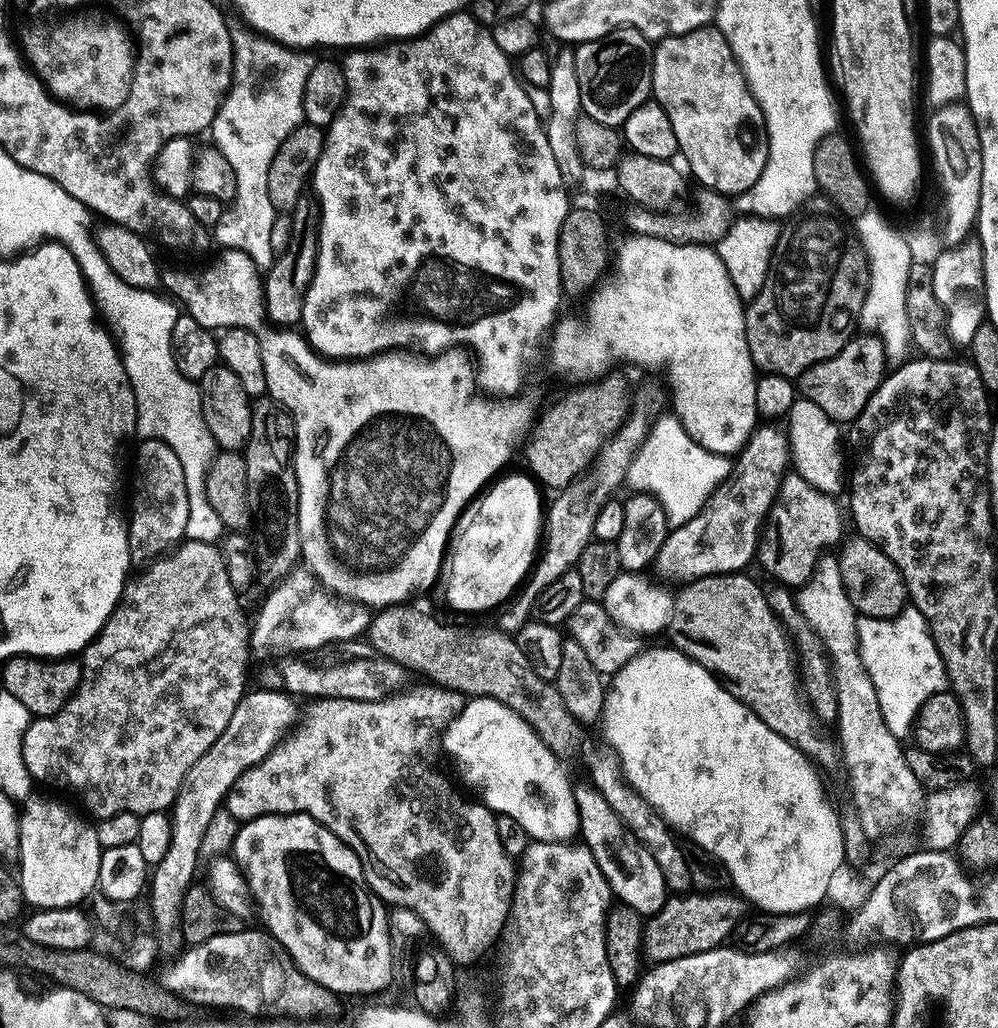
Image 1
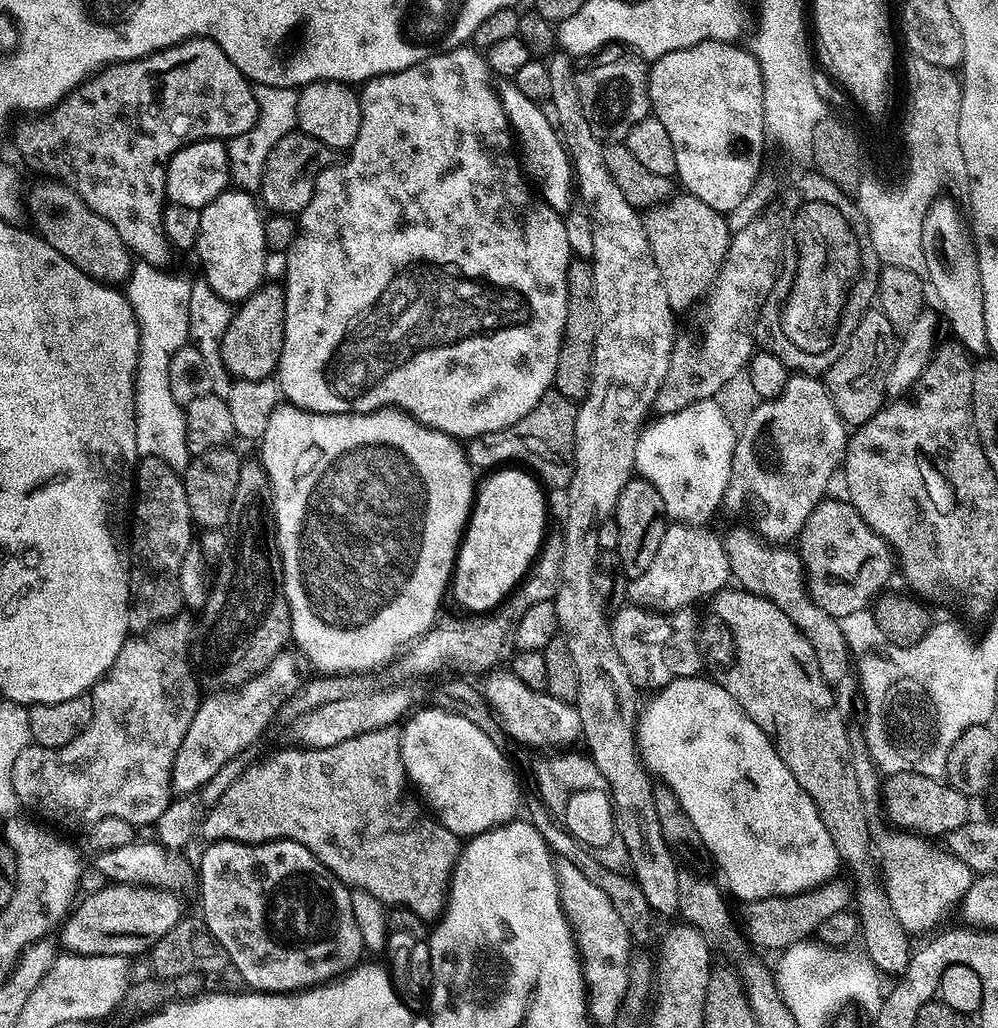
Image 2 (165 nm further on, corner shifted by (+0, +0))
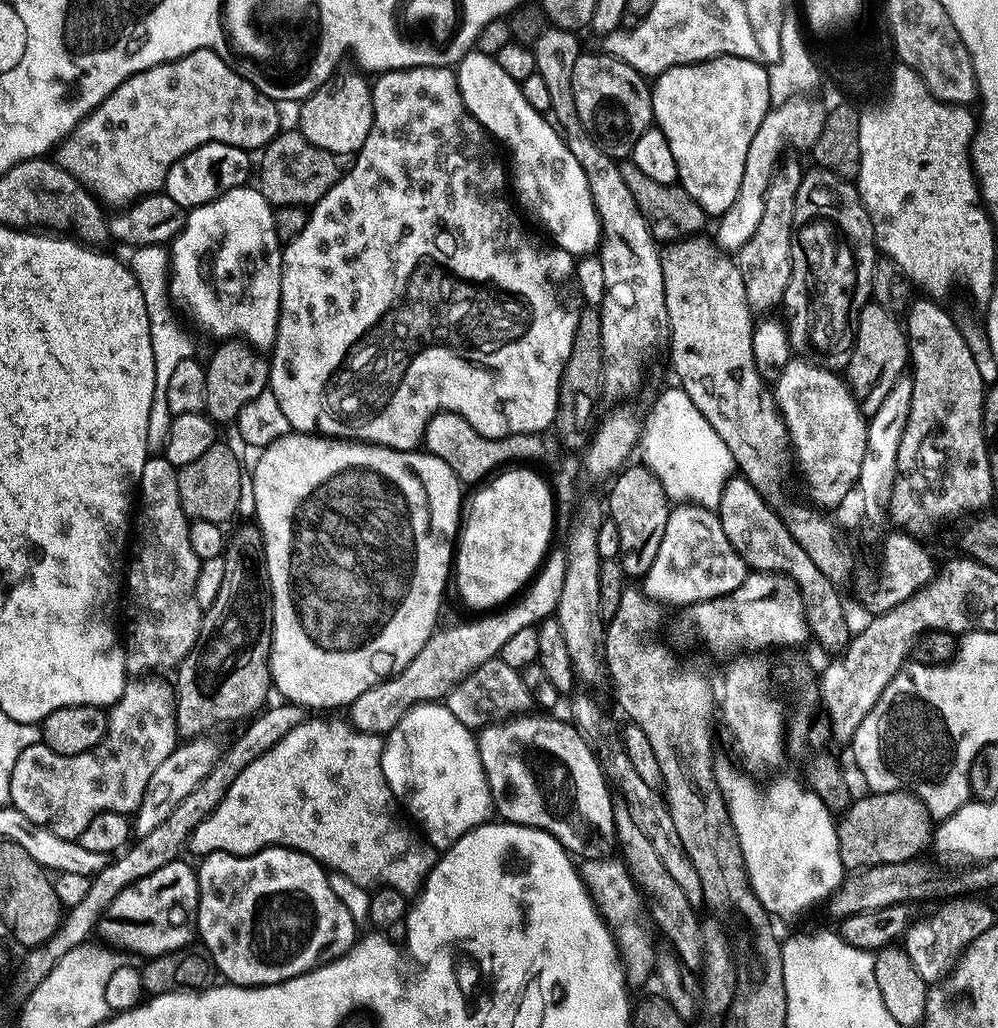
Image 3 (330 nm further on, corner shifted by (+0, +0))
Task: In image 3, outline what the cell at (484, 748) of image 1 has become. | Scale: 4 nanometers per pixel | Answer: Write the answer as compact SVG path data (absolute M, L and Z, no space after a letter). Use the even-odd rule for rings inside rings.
M443 703L416 704L387 732L382 774L399 807L416 819L415 827L437 850L450 847L493 815L473 729L458 722Z

